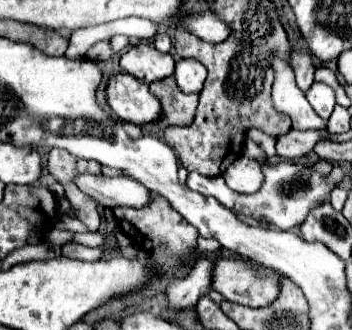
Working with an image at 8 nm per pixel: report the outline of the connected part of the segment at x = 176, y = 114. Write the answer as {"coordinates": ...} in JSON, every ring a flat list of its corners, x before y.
{"coordinates":[[166,77,160,81,154,81,150,85,152,95,160,99,162,105,162,117,154,123,148,123,142,127,144,133,158,133,164,131,170,125,190,125,198,107,198,95,182,93,174,81,174,77]]}

